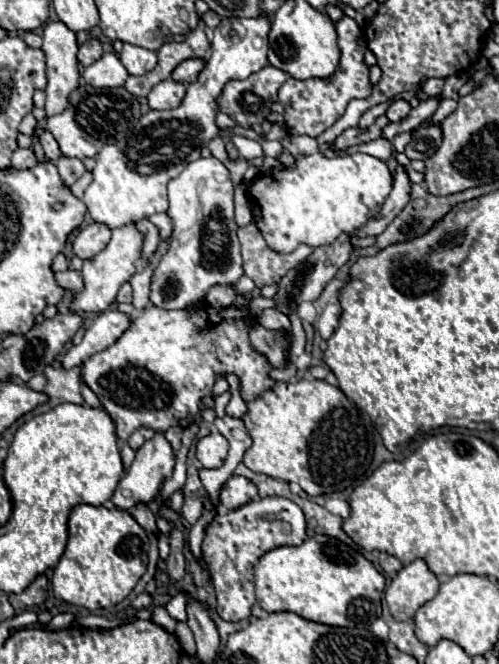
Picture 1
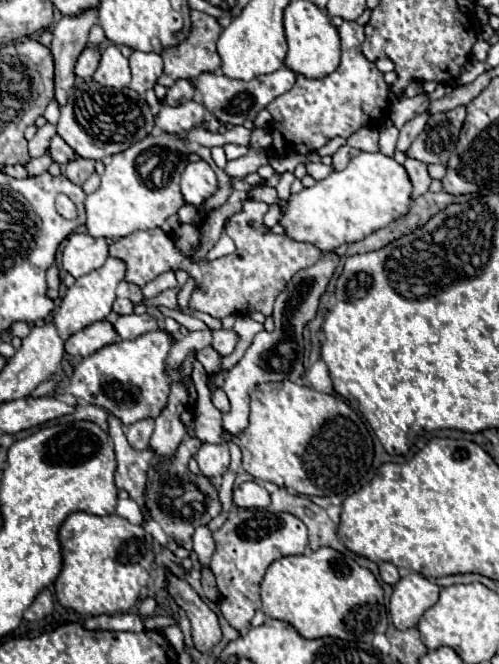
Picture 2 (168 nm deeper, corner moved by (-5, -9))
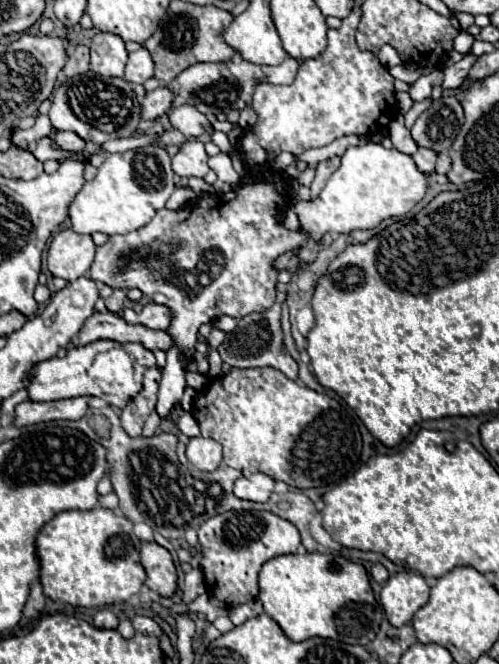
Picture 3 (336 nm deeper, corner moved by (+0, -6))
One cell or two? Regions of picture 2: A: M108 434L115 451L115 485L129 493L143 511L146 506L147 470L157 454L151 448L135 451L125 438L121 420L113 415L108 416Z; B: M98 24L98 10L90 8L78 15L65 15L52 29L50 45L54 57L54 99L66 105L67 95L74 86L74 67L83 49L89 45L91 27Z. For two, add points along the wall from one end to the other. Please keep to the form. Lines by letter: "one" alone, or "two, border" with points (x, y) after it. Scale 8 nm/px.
A: one
B: one

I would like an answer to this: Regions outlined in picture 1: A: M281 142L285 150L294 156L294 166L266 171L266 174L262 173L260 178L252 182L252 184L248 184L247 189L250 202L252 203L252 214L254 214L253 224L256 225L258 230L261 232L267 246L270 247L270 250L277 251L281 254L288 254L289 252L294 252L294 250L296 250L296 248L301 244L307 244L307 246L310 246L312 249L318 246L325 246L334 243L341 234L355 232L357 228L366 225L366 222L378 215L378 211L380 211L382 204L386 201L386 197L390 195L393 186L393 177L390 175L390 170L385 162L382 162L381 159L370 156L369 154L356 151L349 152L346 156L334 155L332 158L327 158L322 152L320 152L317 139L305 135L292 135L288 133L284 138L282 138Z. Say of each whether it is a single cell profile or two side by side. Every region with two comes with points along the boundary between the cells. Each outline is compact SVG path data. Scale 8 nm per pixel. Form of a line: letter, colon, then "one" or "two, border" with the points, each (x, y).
A: one

